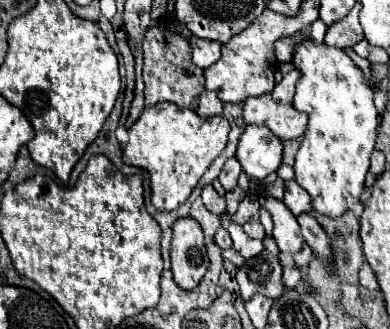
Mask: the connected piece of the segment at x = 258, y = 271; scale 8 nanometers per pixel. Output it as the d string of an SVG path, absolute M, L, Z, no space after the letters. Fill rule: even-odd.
M271 237L263 239L265 249L257 255L247 259L237 273L237 281L241 287L241 297L247 301L255 293L267 295L277 299L285 293L285 285L281 281L283 267L279 263L279 249Z

